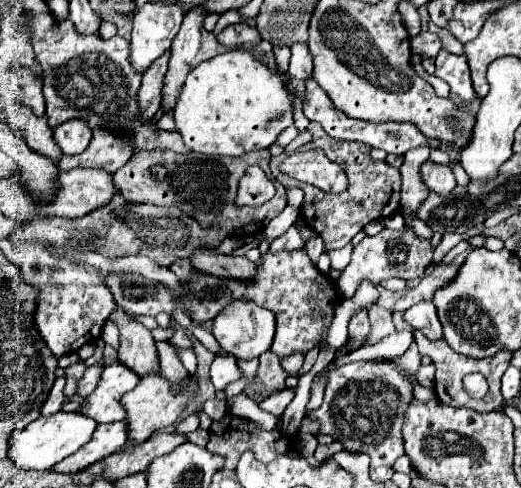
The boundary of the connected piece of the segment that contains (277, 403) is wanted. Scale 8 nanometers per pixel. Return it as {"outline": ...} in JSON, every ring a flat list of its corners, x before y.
{"outline":[[285,389,285,391,281,391,281,393,271,395,271,397,265,399,263,403,259,403,259,407,265,409,265,411,269,411,269,413,273,413,275,417,281,417,293,397,295,397,295,395,291,395,291,389]]}

